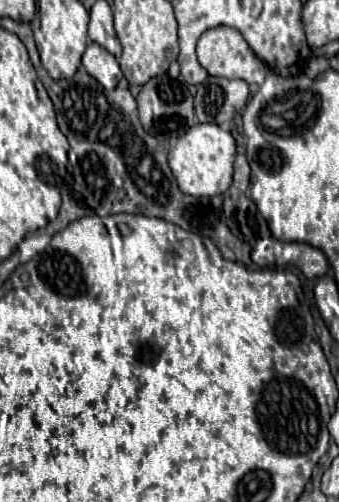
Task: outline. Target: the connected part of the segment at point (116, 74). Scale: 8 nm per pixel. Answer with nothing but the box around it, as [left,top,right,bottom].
[82,43,122,89]

